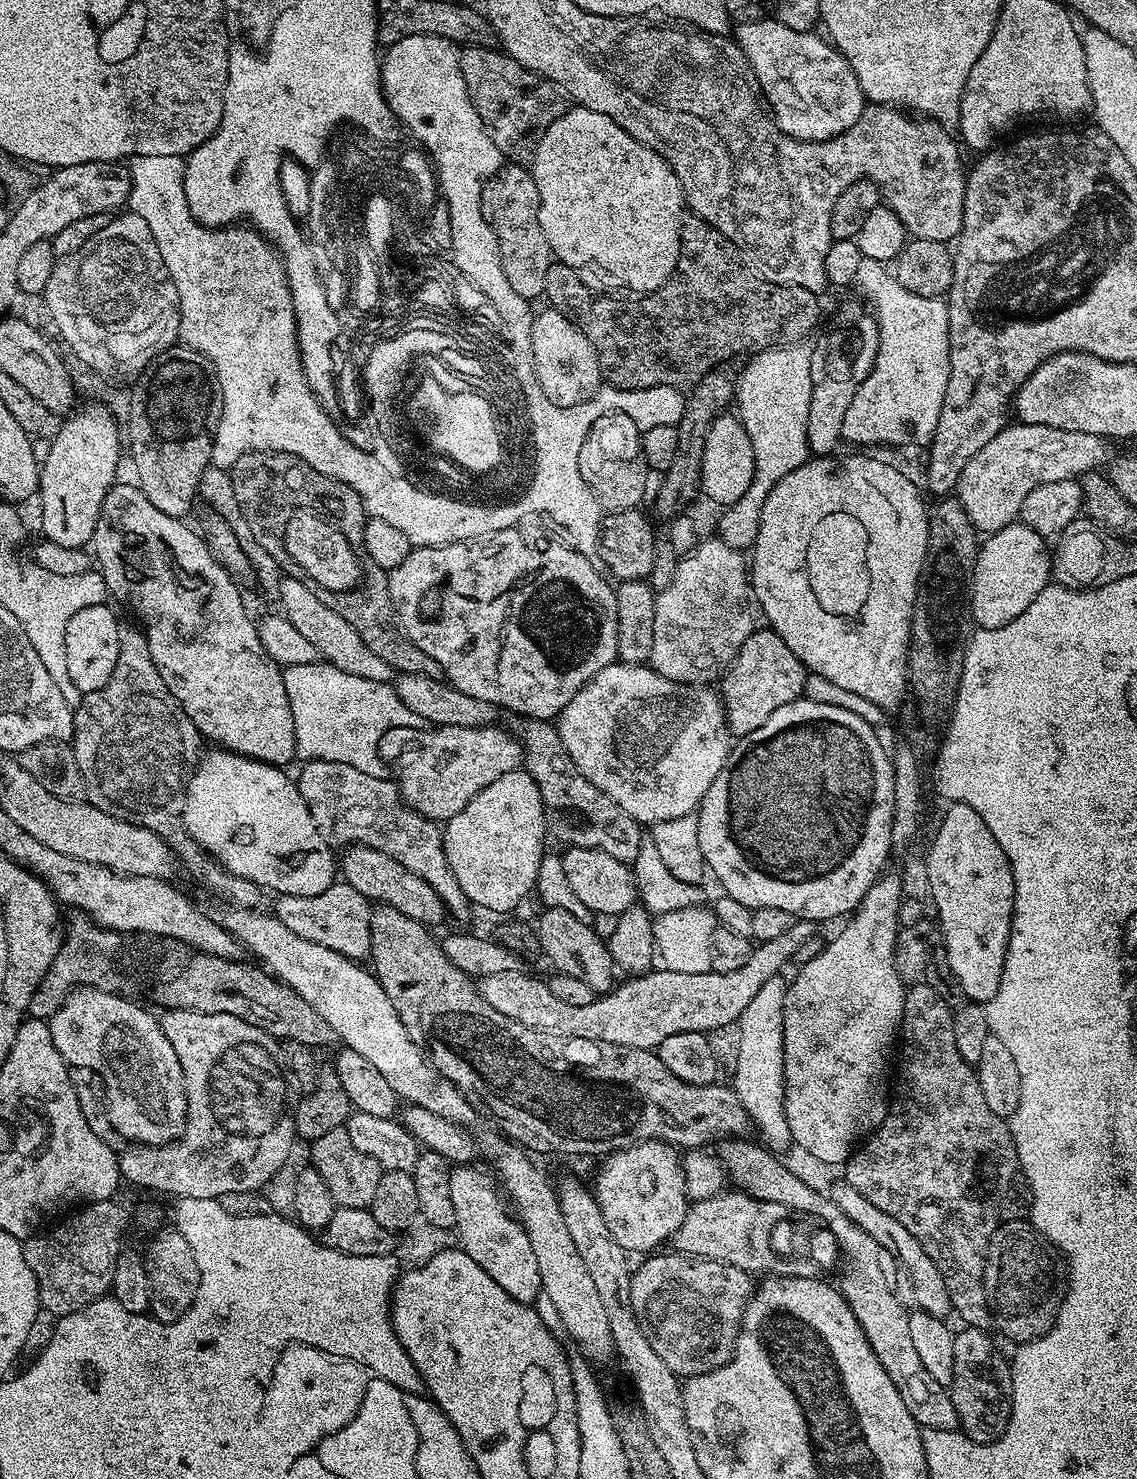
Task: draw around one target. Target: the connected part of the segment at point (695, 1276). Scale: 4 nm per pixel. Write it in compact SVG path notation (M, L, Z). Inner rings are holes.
M660 1254L649 1255L647 1258L641 1259L644 1261L640 1265L635 1265L632 1281L630 1282L632 1309L636 1312L637 1316L642 1318L642 1327L646 1338L650 1342L650 1346L654 1346L654 1351L658 1353L658 1358L662 1358L662 1362L666 1362L666 1366L670 1366L670 1370L681 1378L697 1376L703 1372L721 1368L721 1366L731 1360L733 1352L736 1351L736 1339L740 1333L740 1323L742 1322L744 1307L748 1305L748 1300L752 1297L754 1291L753 1277L749 1273L743 1272L738 1266L727 1264L726 1262L718 1262L717 1260L706 1260L703 1256L686 1256L683 1254L671 1254L672 1256L656 1255Z

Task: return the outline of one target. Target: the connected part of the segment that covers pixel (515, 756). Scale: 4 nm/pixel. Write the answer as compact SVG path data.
M439 726L429 727L421 731L416 740L416 745L409 752L400 756L400 797L409 804L418 814L437 822L447 822L458 814L490 782L498 782L502 774L510 774L521 767L524 759L524 750L520 747L519 739L511 731L503 732L500 726L486 728L471 728L470 726Z

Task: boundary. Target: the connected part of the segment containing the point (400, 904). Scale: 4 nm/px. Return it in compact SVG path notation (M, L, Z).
M354 844L343 849L344 857L341 855L338 860L338 872L343 883L354 886L358 894L362 894L370 902L394 906L394 910L402 910L406 918L414 918L414 922L425 926L440 924L446 917L446 909L442 898L418 874L406 870L402 862L394 862L390 854L382 854L382 850L374 850L365 844Z

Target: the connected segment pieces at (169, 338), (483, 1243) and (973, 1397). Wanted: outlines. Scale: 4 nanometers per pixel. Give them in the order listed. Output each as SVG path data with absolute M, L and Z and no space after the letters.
M130 211L113 215L107 226L98 230L98 234L94 234L82 250L59 257L53 263L52 273L45 279L42 295L51 323L56 323L69 350L90 371L108 380L135 381L159 352L177 343L180 334L178 290L166 270L166 262L162 262L158 242L154 242L154 234L150 234L150 226Z
M456 1166L450 1174L450 1198L454 1201L454 1218L456 1226L455 1235L460 1235L459 1247L463 1248L510 1298L514 1298L523 1304L535 1305L536 1299L542 1294L542 1274L538 1274L538 1261L534 1259L534 1250L530 1247L530 1238L526 1238L526 1230L521 1226L519 1219L506 1207L501 1193L488 1185L488 1180L476 1169L476 1166Z
M967 1326L961 1327L961 1329L961 1332L957 1331L954 1335L954 1378L950 1385L954 1410L958 1410L958 1422L960 1423L959 1431L979 1444L992 1444L998 1438L1002 1438L1002 1434L1006 1430L1006 1426L1012 1417L1012 1370L1006 1356L1003 1356L1003 1354L996 1349L995 1342L988 1337L989 1333L985 1331L985 1329L969 1328Z

